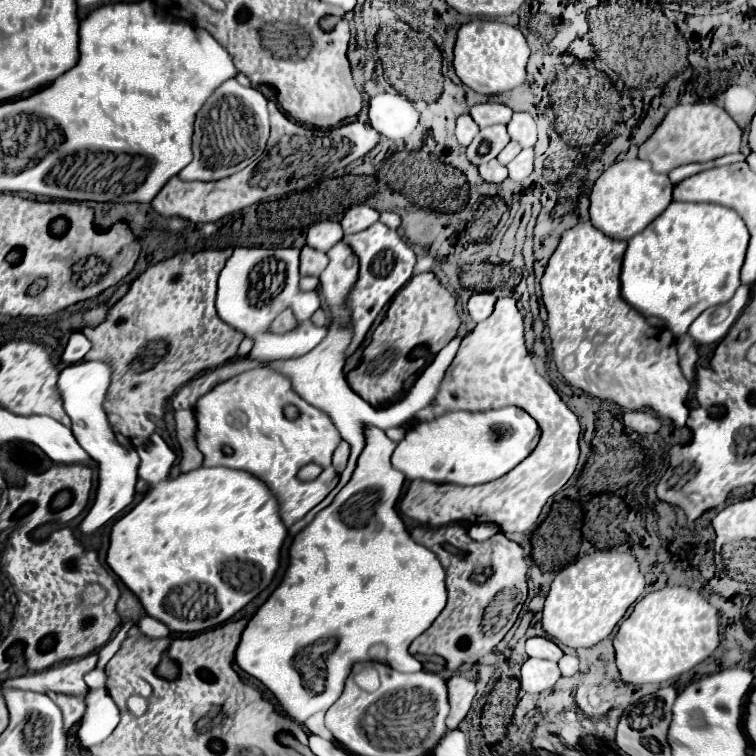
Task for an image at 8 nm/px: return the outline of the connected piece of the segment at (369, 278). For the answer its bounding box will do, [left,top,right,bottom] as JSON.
[344,223,416,355]

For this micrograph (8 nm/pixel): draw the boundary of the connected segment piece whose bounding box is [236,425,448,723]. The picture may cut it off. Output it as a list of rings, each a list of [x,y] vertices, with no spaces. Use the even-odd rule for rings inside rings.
[[[368,425],[366,447],[358,457],[358,467],[348,485],[336,495],[336,499],[322,509],[314,521],[304,527],[290,547],[290,565],[284,573],[278,589],[256,611],[246,625],[240,643],[236,647],[236,663],[242,671],[262,681],[280,701],[284,711],[304,723],[310,715],[326,711],[342,693],[344,681],[350,675],[354,663],[366,661],[368,649],[376,643],[386,645],[386,663],[400,673],[420,671],[422,665],[408,653],[410,643],[422,635],[446,605],[444,567],[428,547],[416,543],[404,521],[396,511],[398,497],[404,487],[404,473],[396,471],[390,463],[396,443],[384,429]],[[356,501],[374,501],[368,521],[358,521]]]

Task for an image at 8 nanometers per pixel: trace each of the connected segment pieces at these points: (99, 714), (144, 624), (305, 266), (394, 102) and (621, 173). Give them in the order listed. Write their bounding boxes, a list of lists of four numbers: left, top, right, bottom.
[[78,689,120,749],[138,615,168,637],[300,247,328,277],[368,91,420,139],[590,159,672,239]]

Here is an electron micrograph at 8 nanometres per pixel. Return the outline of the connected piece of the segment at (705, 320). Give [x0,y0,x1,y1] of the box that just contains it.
[688,285,752,345]

